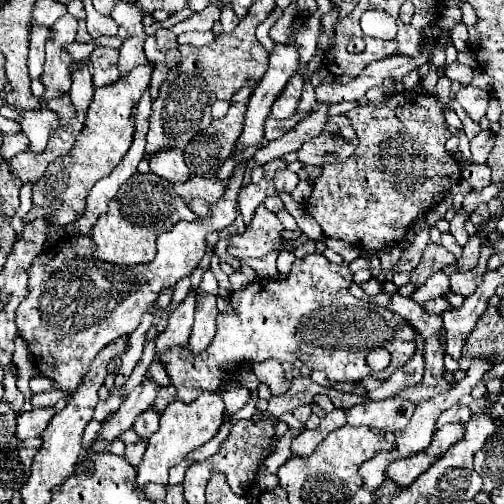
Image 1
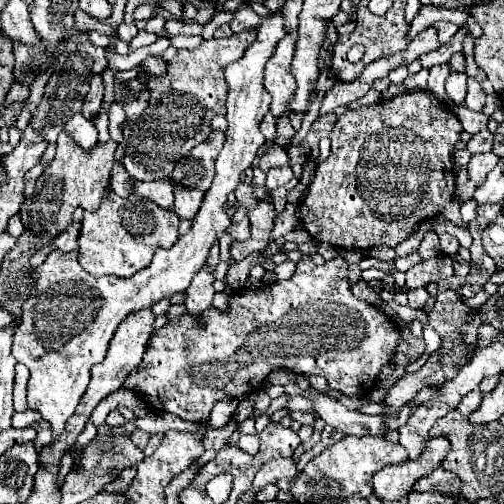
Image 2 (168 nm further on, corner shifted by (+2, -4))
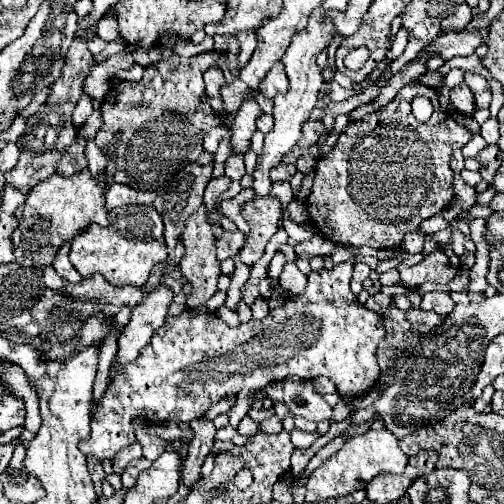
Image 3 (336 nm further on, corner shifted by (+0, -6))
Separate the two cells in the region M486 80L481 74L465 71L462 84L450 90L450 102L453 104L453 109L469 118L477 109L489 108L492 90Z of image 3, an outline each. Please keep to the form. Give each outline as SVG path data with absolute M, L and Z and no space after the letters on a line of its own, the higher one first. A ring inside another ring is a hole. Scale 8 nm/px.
M465 71L464 82L469 86L476 104L476 109L487 109L490 107L492 100L492 90L487 79L481 74L472 71Z
M464 81L450 90L450 102L453 104L453 109L468 118L472 117L474 111L477 110L474 95L472 95L472 91Z

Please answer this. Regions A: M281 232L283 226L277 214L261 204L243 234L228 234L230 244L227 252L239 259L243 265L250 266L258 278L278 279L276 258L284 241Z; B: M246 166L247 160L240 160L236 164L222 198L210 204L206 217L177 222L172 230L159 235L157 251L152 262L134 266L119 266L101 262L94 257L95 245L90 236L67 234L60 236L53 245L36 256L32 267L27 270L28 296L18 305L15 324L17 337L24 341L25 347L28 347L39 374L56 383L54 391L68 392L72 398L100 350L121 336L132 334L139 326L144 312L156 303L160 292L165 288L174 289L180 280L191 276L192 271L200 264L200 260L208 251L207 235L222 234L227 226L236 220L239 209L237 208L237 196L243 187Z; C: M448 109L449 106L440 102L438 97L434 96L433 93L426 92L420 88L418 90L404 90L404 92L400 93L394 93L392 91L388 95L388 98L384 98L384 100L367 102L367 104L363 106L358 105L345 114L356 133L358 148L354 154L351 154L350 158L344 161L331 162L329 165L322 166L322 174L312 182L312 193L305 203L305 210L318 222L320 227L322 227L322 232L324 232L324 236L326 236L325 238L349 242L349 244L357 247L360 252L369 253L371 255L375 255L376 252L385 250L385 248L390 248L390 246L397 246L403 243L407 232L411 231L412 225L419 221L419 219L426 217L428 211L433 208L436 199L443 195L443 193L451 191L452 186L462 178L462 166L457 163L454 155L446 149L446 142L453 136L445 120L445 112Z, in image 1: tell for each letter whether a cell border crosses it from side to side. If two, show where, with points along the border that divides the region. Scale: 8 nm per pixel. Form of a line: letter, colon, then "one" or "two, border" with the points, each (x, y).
A: two, border (278, 251), (270, 251), (259, 258), (242, 257), (239, 259)
B: one
C: one

